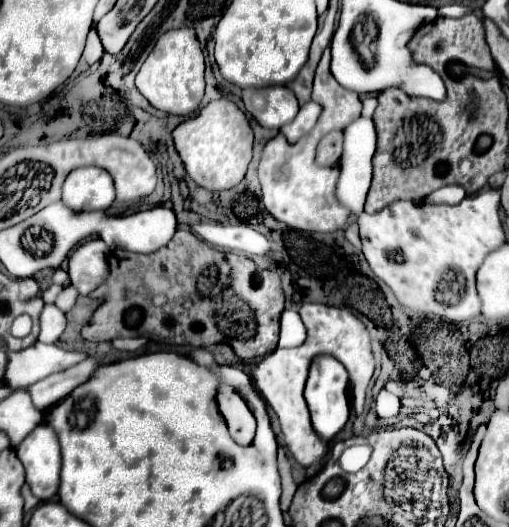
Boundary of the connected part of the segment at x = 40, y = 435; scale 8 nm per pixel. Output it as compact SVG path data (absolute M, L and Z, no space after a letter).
M39 424L17 448L27 470L27 484L39 500L51 500L59 490L61 446L51 424Z

